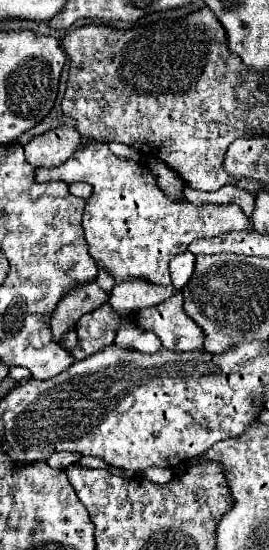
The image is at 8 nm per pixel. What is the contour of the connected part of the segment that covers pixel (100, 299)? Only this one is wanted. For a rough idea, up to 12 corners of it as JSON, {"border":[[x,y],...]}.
{"border":[[97,281],[71,287],[51,317],[59,343],[69,325],[101,307],[109,295]]}

